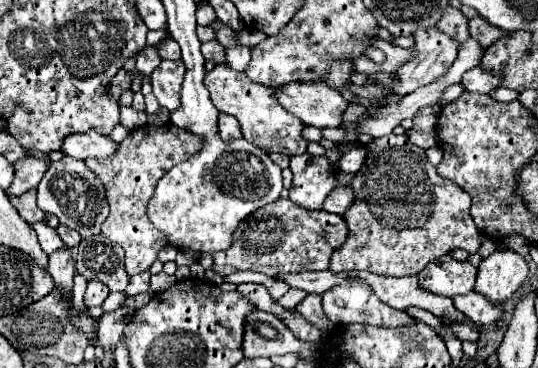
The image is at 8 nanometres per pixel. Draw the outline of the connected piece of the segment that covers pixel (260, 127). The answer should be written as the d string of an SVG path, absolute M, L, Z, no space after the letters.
M216 64L210 72L206 72L204 86L210 92L216 110L234 116L240 124L242 138L254 144L256 148L264 152L282 152L288 156L306 152L308 142L302 138L304 124L300 124L300 120L296 120L296 116L292 116L288 110L280 108L276 96L272 96L272 88L248 80L242 72L232 70L228 64Z

